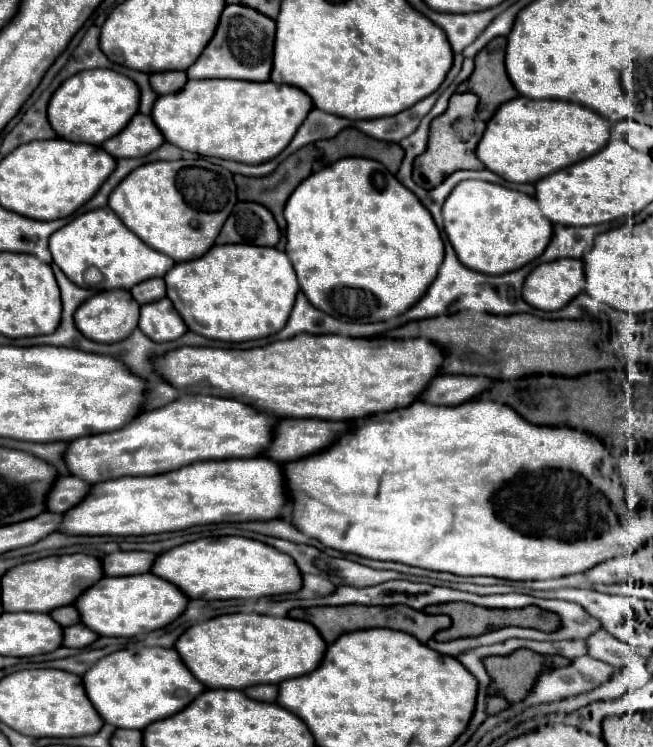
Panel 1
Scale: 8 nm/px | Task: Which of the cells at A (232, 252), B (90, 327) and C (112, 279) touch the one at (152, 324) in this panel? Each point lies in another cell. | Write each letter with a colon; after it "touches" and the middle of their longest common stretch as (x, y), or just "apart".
A: touches (177, 312)
B: touches (139, 315)
C: apart

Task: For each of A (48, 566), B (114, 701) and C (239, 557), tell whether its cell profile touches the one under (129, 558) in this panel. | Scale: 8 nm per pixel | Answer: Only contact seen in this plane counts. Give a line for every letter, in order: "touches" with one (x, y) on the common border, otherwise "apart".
A: touches (102, 566)
B: apart
C: touches (153, 564)

